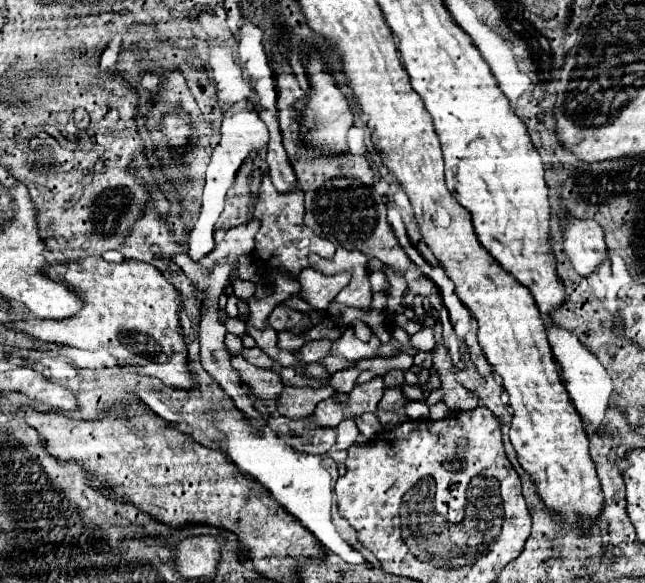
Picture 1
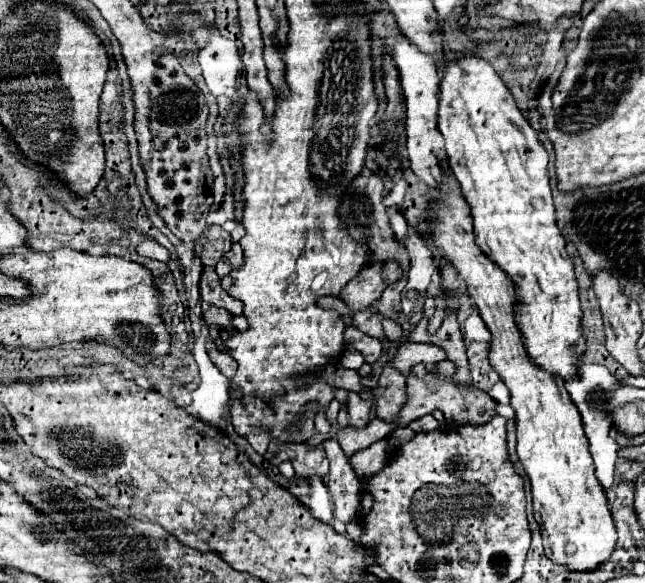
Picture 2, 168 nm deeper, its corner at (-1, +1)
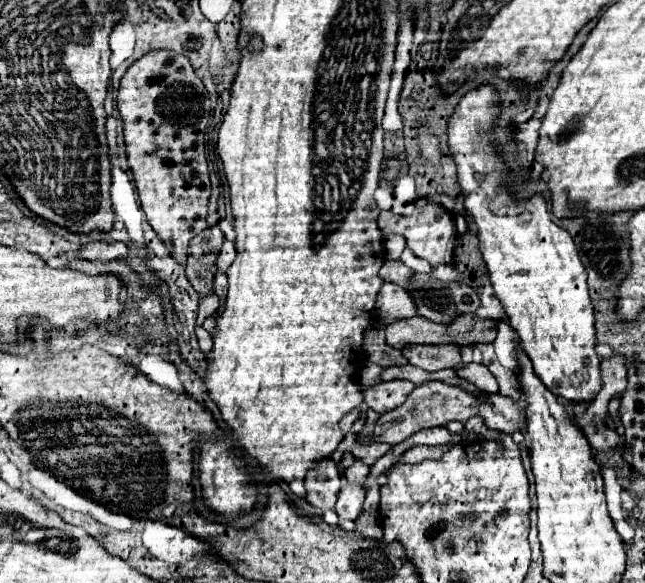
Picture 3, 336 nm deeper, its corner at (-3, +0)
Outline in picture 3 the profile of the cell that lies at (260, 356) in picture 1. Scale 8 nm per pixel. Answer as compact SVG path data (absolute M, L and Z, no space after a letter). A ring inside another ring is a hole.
M382 381L380 385L374 385L370 389L364 389L364 397L366 397L366 403L372 411L376 411L378 415L382 413L388 413L396 407L400 407L408 393L412 393L416 385L410 383L410 381Z

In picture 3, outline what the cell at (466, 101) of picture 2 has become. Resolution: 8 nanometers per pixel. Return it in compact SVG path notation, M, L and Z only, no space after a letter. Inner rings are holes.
M484 85L480 89L474 89L462 97L448 123L448 145L458 167L460 187L464 189L464 205L466 211L474 217L474 223L478 225L480 251L488 265L490 281L496 291L496 297L500 299L508 315L510 327L516 331L520 339L522 351L530 357L534 373L556 397L590 405L590 401L594 401L594 397L602 387L602 377L600 377L600 361L594 351L596 329L594 329L592 301L588 295L586 269L576 253L576 245L568 235L568 231L564 231L552 221L552 213L544 197L534 195L530 201L516 201L504 187L504 179L508 179L508 171L504 169L500 155L490 143L494 121L500 113L496 101L498 101L498 93L494 87Z

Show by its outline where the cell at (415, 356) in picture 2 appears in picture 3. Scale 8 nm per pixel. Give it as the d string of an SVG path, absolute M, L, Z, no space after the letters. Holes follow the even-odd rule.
M468 363L466 367L456 371L460 377L468 379L470 383L474 383L476 387L480 387L486 393L498 393L498 383L494 379L494 375L484 367L484 365L476 365L476 363Z

